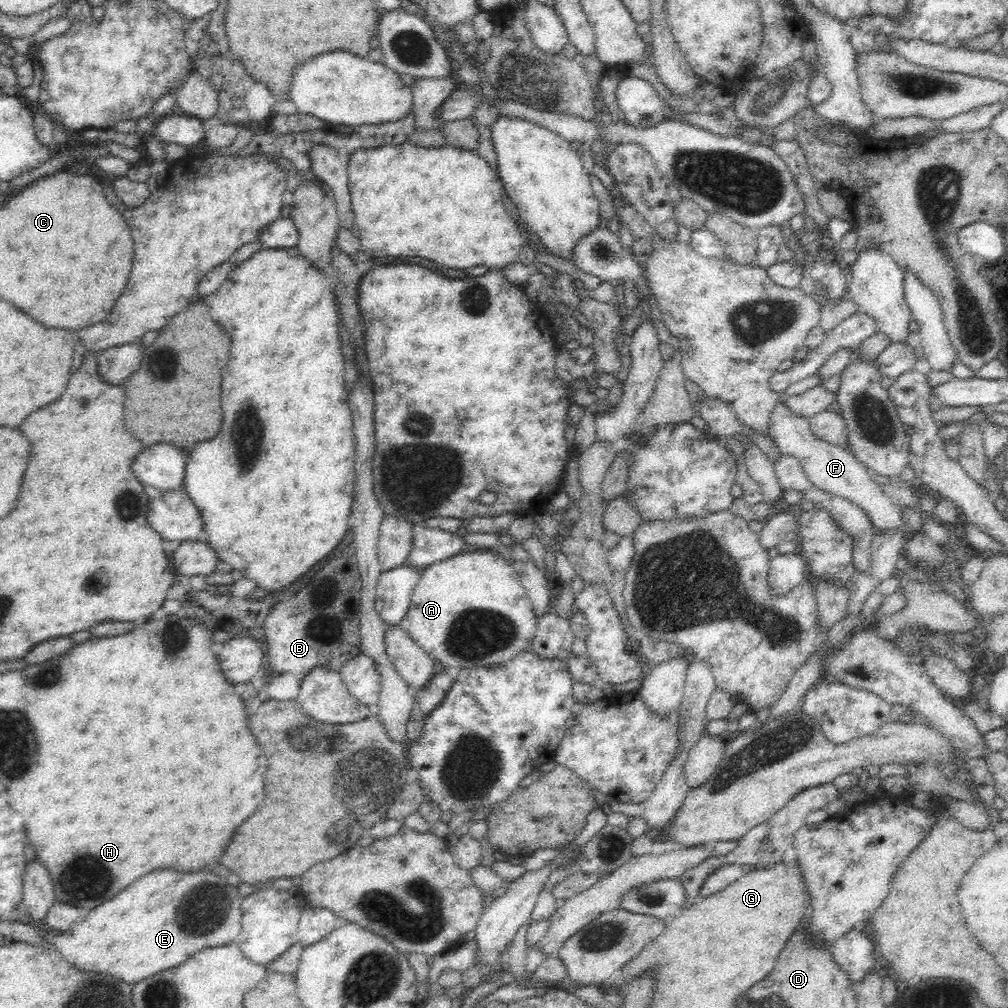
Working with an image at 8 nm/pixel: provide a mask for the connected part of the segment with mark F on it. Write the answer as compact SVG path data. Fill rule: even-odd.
M782 397L770 414L767 430L781 454L798 460L807 480L816 488L828 491L836 497L846 498L856 506L862 507L870 517L876 532L889 531L903 524L901 508L880 490L879 484L872 480L872 473L847 448L816 437L810 429L809 418L795 416Z

